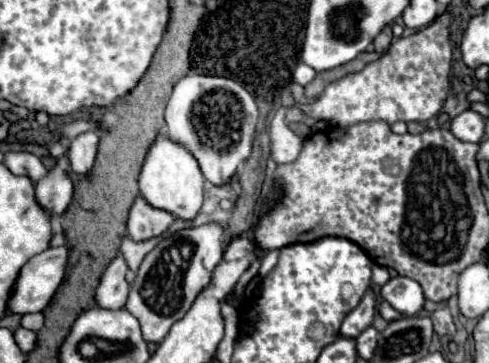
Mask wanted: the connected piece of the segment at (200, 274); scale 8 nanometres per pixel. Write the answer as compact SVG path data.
M209 222L177 230L171 236L161 238L161 242L143 258L125 310L139 320L145 342L159 344L169 328L189 312L195 298L205 290L215 266L223 258L223 228L225 224L221 222Z

